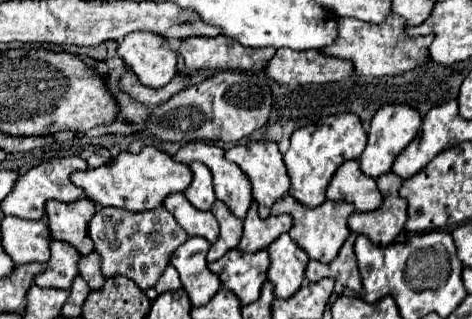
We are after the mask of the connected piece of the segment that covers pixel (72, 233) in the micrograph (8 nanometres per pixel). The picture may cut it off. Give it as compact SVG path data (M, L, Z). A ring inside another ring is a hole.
M80 198L76 202L64 204L58 200L48 200L46 202L46 218L48 218L48 228L50 236L54 240L64 240L72 244L80 254L92 252L94 242L88 236L88 224L90 218L94 216L96 206L94 202Z

